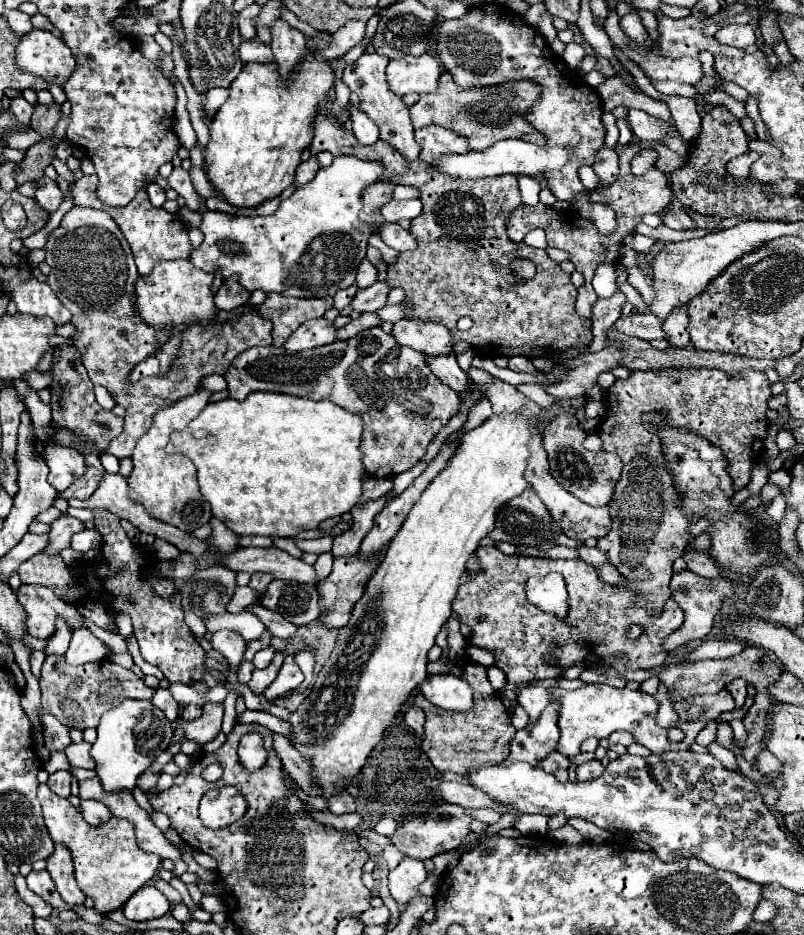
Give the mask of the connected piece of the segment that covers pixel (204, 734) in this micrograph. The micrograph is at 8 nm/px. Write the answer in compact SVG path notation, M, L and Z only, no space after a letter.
M204 704L202 716L190 722L174 722L172 728L184 728L186 738L198 742L198 744L206 744L210 742L220 730L222 730L222 716L224 716L224 704Z

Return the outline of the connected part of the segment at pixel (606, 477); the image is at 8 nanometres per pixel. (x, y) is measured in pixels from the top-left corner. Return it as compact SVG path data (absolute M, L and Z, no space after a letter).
M574 408L560 412L542 432L542 444L544 444L544 450L548 452L550 474L564 490L574 494L582 502L590 506L606 506L606 502L610 502L610 494L614 492L614 482L618 480L622 462L616 454L586 450L582 446L586 434L574 414L576 414Z

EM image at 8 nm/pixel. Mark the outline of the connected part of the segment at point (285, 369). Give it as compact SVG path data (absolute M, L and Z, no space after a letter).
M382 328L364 330L350 340L302 352L288 352L276 346L250 348L234 358L224 378L228 380L228 394L234 400L244 400L250 392L266 390L310 400L330 400L358 414L366 426L360 446L364 468L376 478L392 478L418 464L428 444L460 408L458 394L434 378L426 354L410 346L398 346L396 338Z

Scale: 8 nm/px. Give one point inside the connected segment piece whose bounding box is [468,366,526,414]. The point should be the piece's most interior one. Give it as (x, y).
(503, 396)

